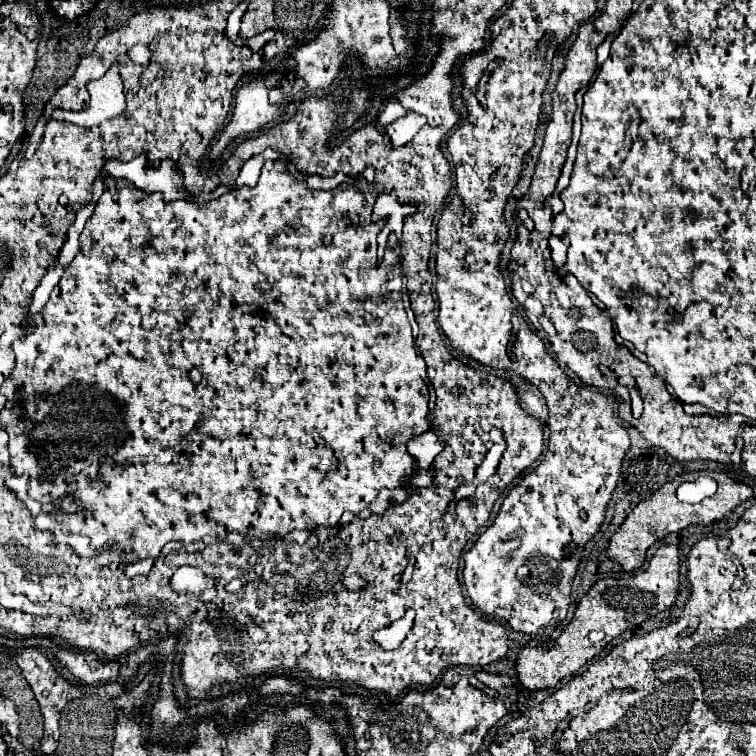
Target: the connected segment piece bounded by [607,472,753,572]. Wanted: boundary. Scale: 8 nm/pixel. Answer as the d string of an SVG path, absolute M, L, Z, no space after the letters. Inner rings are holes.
M715 472L715 480L719 482L717 494L703 500L701 504L685 504L677 500L677 484L675 482L667 482L663 484L657 492L651 494L651 498L643 500L637 504L637 508L625 518L625 522L619 526L619 530L613 534L613 538L609 540L609 556L623 566L623 570L633 572L637 568L641 568L641 564L645 562L645 554L647 550L661 538L665 538L667 534L679 532L683 528L689 528L693 524L701 524L701 526L709 526L715 524L719 520L723 520L737 504L745 502L747 498L753 496L753 490L747 484L741 484L733 478L729 478L727 474L719 474Z

